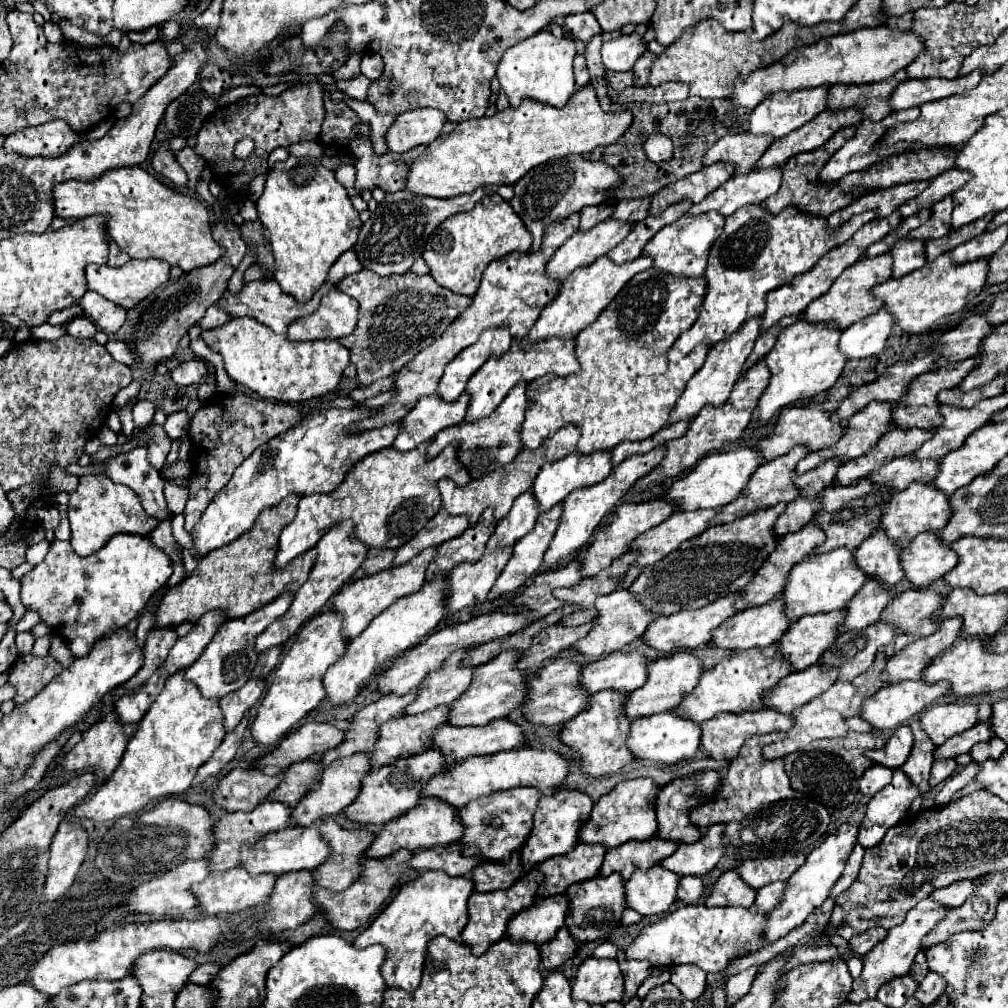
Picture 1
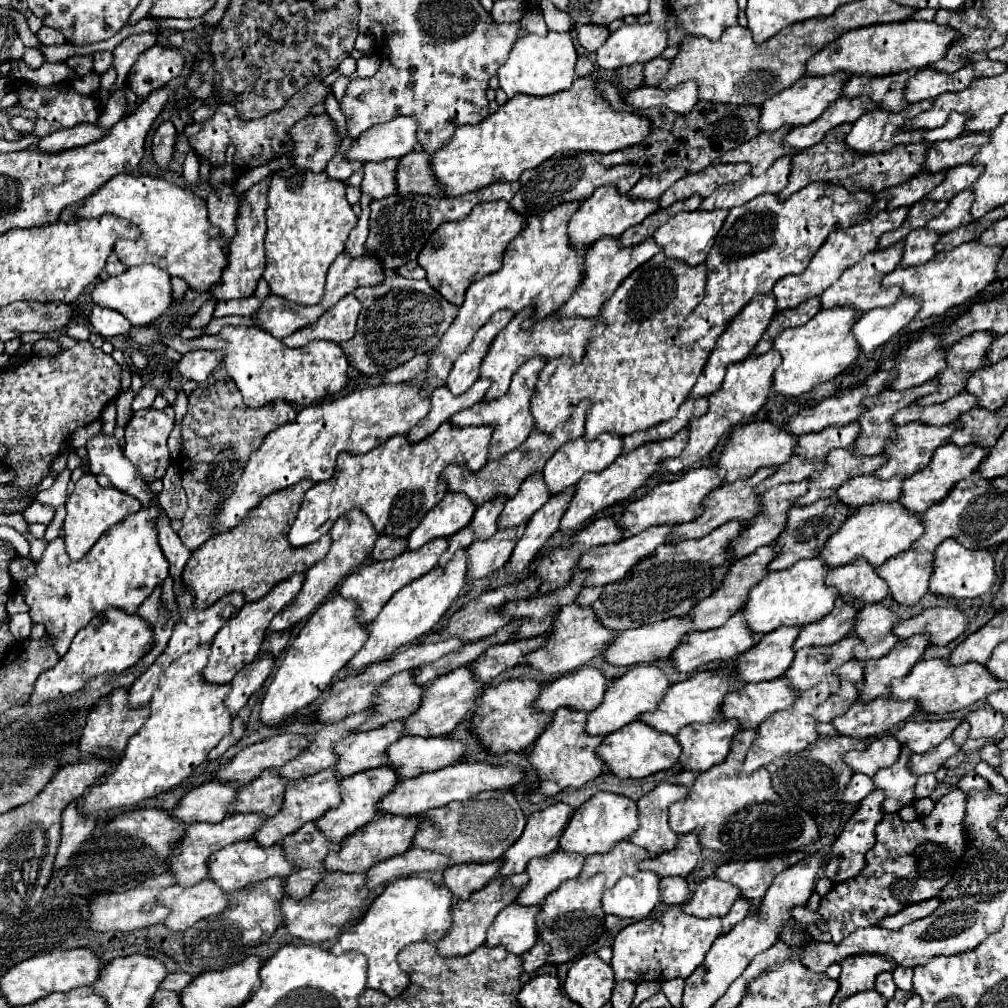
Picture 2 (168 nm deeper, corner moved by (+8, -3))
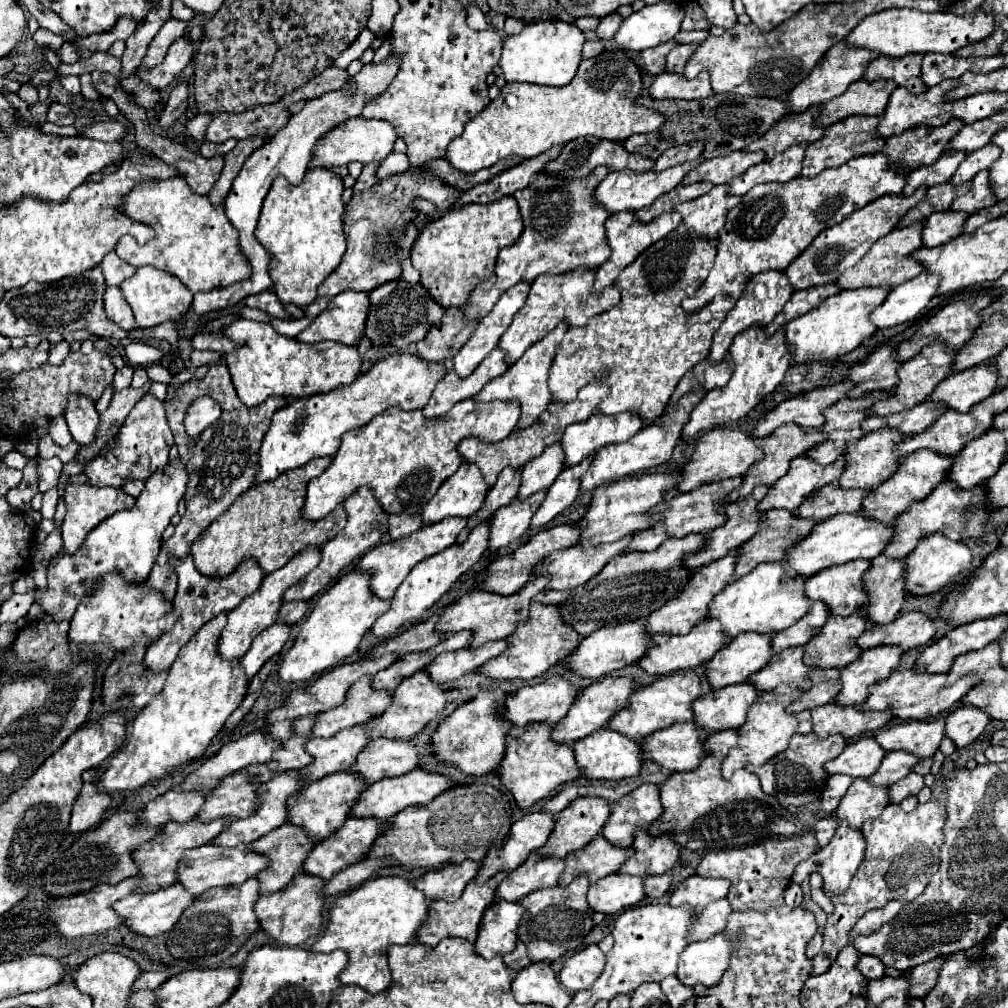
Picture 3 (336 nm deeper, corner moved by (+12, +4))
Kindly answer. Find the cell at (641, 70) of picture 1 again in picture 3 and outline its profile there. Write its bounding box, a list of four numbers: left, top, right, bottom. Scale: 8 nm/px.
[666,44,696,74]

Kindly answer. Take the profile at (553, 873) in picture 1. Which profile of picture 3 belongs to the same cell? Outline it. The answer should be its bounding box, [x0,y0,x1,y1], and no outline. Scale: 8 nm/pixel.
[496,852,564,902]

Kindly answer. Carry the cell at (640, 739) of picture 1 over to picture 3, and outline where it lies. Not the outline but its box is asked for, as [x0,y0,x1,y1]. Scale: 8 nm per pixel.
[574,728,644,780]

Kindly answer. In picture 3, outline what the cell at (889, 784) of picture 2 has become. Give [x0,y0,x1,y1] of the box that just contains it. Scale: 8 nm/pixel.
[836,778,890,828]

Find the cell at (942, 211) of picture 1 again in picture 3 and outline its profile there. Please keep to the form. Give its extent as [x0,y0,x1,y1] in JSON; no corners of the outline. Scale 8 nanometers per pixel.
[950,170,996,214]

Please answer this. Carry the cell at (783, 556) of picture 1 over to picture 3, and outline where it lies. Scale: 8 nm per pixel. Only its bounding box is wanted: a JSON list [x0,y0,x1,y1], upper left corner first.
[646,554,738,634]

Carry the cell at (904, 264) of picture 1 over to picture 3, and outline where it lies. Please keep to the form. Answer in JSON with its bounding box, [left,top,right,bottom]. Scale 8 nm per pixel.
[922,212,968,248]

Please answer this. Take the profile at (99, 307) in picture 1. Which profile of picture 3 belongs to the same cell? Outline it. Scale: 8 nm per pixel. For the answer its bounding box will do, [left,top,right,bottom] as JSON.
[104,286,136,330]

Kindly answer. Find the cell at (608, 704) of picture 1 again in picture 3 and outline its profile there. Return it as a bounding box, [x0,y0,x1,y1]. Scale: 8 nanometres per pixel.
[498,722,582,810]

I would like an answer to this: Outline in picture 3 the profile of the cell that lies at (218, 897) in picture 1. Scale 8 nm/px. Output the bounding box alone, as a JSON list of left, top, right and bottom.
[114,884,194,936]

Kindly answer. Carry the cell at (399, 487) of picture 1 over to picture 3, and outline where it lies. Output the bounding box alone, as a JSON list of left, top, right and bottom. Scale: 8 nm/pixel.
[302,398,520,520]

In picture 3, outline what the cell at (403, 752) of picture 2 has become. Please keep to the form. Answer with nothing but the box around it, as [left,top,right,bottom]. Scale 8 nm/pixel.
[352,738,422,784]

